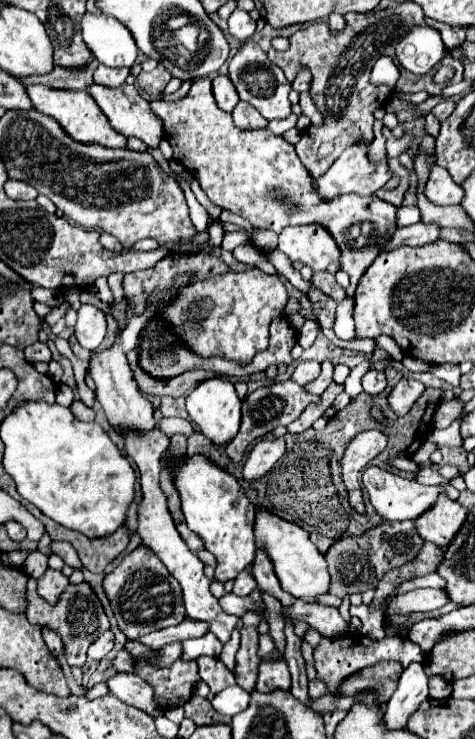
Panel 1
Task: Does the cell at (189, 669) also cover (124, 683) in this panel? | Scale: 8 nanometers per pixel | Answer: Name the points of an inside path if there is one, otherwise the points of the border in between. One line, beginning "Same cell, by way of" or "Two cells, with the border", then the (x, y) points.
Two cells, with the border (135, 673), (139, 674), (150, 686), (152, 686), (155, 692), (155, 701), (158, 703), (158, 706), (163, 710), (163, 713)

